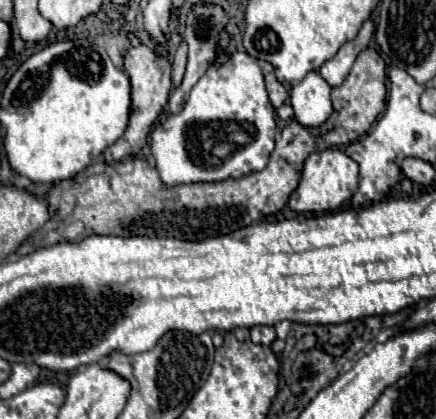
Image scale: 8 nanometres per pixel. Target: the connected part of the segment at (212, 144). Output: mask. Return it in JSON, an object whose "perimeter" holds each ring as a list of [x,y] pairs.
{"perimeter":[[[223,51],[191,89],[185,107],[175,115],[169,115],[153,129],[151,153],[155,159],[155,169],[159,171],[165,187],[179,183],[215,183],[223,179],[237,179],[239,175],[249,175],[251,171],[263,171],[275,147],[275,129],[275,109],[269,103],[259,63],[247,53]]]}

